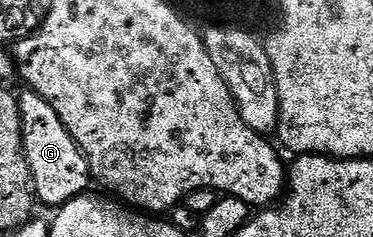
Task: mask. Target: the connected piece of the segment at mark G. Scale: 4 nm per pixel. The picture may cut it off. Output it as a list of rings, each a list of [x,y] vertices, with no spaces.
[[[29,89],[23,92],[18,95],[18,104],[22,118],[24,153],[28,157],[28,167],[32,169],[34,198],[41,206],[43,203],[46,207],[57,209],[77,195],[85,195],[91,190],[90,163],[80,145],[76,145],[72,133],[64,129],[64,121],[56,117],[56,109],[52,109],[52,105],[48,105],[40,93]]]

